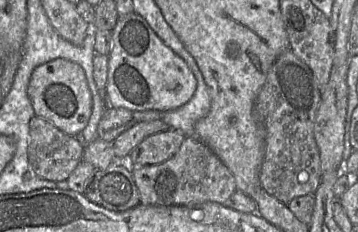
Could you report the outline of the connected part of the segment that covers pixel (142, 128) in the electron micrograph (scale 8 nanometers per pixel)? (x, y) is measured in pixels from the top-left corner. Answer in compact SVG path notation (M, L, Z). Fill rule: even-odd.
M162 120L136 123L113 141L115 160L127 156L146 137L169 129L170 127Z

